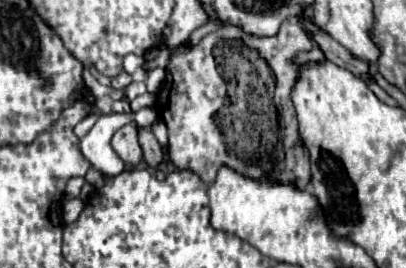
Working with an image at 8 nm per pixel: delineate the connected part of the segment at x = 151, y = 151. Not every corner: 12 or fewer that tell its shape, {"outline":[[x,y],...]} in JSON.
{"outline":[[140,127],[140,147],[146,163],[158,167],[162,149],[152,131]]}

